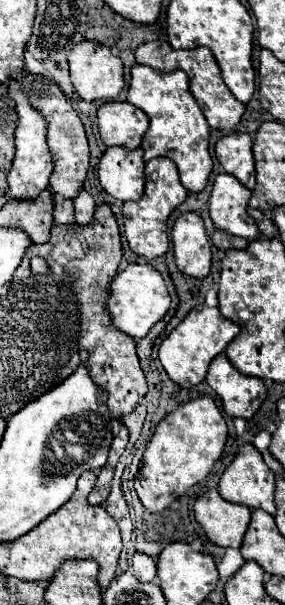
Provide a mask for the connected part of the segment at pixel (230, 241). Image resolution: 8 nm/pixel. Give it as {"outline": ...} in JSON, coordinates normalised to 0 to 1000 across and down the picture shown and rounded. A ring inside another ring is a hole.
{"outline":[[[772,379],[744,388],[744,398],[751,398],[751,405],[758,405],[765,412],[779,412],[779,415],[793,415],[793,412],[856,412],[856,408],[870,408],[870,395],[821,392],[821,388],[786,385],[786,382],[772,382]]]}

